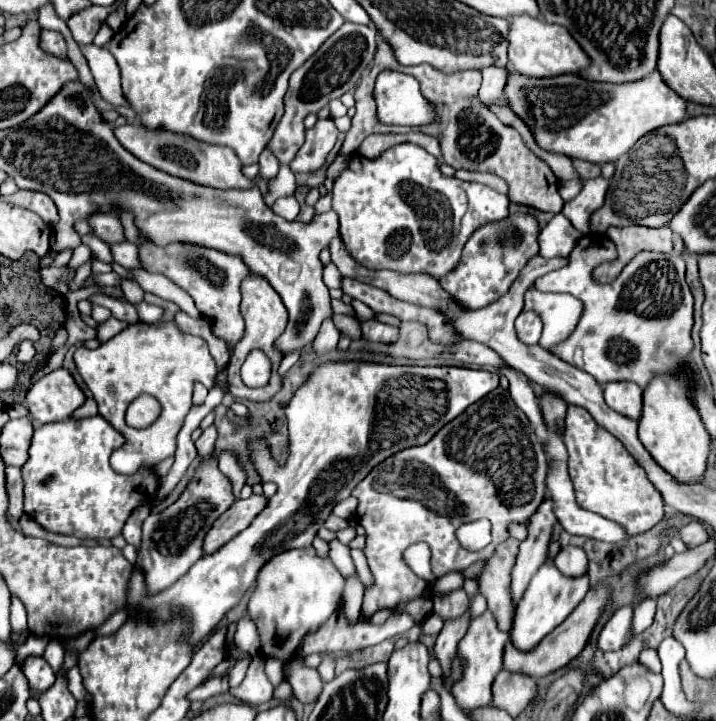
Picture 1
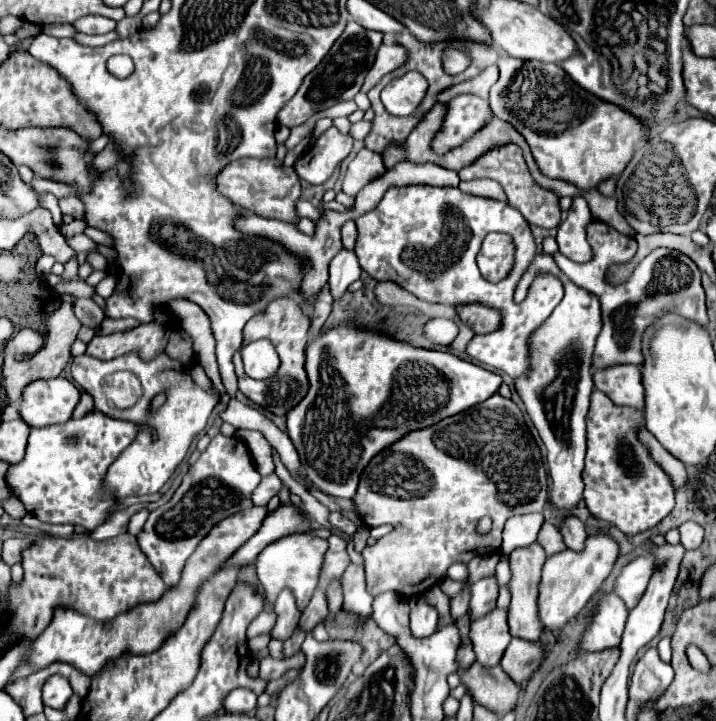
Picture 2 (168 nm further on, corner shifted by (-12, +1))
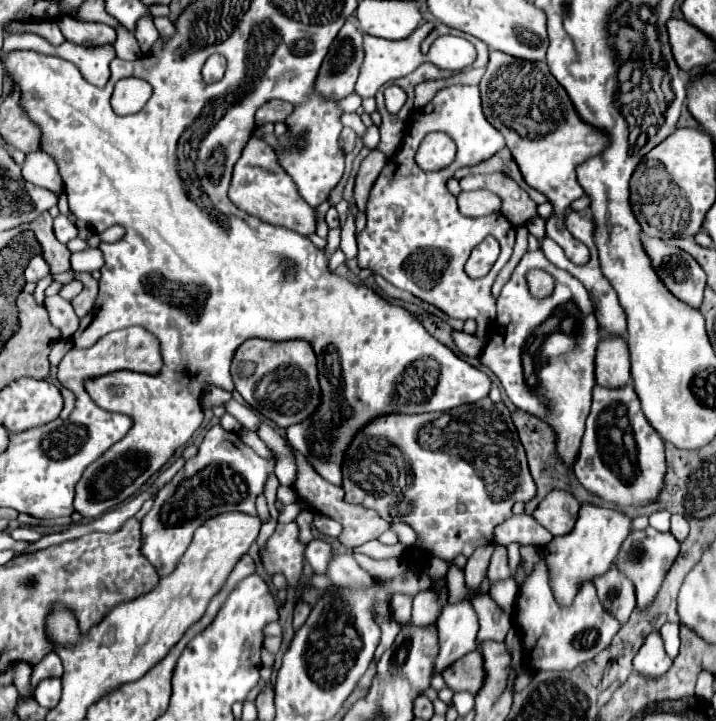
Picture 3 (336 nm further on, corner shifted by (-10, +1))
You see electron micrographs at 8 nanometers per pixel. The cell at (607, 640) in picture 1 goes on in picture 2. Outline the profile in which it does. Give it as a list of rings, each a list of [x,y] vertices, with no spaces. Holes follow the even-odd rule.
[[[604,594],[592,616],[590,628],[584,632],[584,650],[618,648],[628,620],[628,608],[616,594]]]

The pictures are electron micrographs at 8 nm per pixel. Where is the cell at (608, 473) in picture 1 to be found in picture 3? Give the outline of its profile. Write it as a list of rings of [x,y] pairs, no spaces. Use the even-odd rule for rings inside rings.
[[[632,382],[622,388],[594,386],[592,396],[586,432],[574,462],[576,478],[592,494],[598,494],[614,506],[650,504],[658,496],[658,490],[662,490],[662,474],[666,472],[664,442],[646,420]]]

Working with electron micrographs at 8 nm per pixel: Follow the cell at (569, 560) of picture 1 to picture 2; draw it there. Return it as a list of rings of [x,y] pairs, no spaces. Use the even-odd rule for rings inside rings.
[[[570,516],[570,518],[566,518],[566,522],[564,522],[564,526],[562,526],[562,536],[564,536],[564,544],[566,544],[566,548],[570,548],[570,550],[584,550],[584,542],[586,542],[586,538],[588,538],[588,534],[586,534],[586,530],[584,530],[584,524],[578,520],[578,518],[574,518],[574,516]]]

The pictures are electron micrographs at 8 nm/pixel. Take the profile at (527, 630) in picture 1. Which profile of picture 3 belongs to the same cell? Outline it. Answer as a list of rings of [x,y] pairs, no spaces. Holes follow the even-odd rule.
[[[582,502],[574,530],[564,536],[554,536],[552,542],[546,546],[544,558],[550,564],[550,586],[558,602],[570,606],[582,580],[592,580],[594,576],[604,574],[614,564],[614,554],[618,554],[618,546],[624,542],[630,530],[632,530],[630,516],[620,512],[618,508],[600,508]]]

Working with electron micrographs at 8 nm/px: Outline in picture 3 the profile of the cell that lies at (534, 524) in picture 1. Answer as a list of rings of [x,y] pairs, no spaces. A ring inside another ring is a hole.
[[[542,250],[526,252],[512,272],[510,280],[504,284],[498,300],[496,300],[496,318],[490,326],[486,348],[480,354],[480,362],[488,366],[502,382],[508,398],[520,408],[530,414],[538,414],[538,418],[546,418],[554,430],[558,430],[558,450],[562,450],[562,458],[566,462],[576,462],[582,434],[584,434],[584,422],[590,412],[592,402],[592,388],[596,384],[594,380],[594,354],[596,346],[600,342],[598,322],[594,316],[592,300],[582,286],[580,280],[576,280],[572,274],[556,268],[552,262],[546,260]],[[530,270],[544,270],[554,278],[554,292],[546,298],[534,298],[526,284],[526,274]]]

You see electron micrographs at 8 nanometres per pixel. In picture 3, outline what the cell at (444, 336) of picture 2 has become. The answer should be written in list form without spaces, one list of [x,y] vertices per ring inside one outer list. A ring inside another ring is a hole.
[[[454,332],[454,342],[456,346],[460,348],[460,352],[464,352],[466,356],[478,356],[482,346],[480,346],[480,340],[470,336],[470,334],[464,334],[464,332]]]

